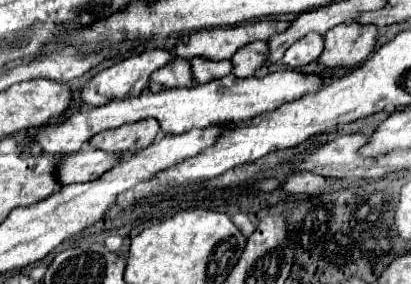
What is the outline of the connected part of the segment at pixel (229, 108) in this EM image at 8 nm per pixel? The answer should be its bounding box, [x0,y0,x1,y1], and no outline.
[36,71,326,153]

